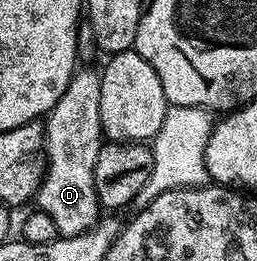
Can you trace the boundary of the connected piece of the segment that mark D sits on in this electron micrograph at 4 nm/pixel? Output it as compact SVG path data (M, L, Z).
M78 68L74 78L68 84L64 96L53 106L44 118L46 131L46 174L36 195L37 209L52 216L52 224L56 224L59 235L64 238L80 236L85 230L93 230L100 220L100 207L96 188L94 187L94 169L96 156L100 156L100 148L104 144L102 125L100 124L100 74L94 68Z

